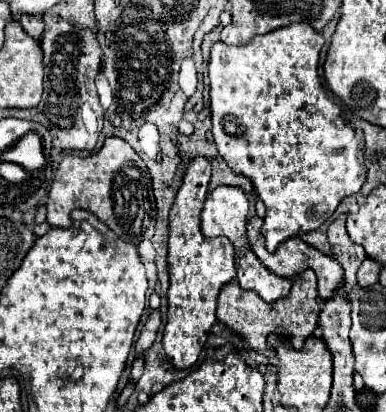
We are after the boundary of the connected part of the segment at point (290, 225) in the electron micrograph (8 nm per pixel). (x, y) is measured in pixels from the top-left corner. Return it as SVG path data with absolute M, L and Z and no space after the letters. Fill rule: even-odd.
M292 23L254 37L246 45L212 45L210 53L210 115L214 123L214 141L218 153L236 171L246 175L266 205L262 235L266 249L274 251L278 243L318 229L346 195L354 195L366 181L364 137L362 131L342 119L340 105L334 103L320 85L318 59L324 37L310 25Z

